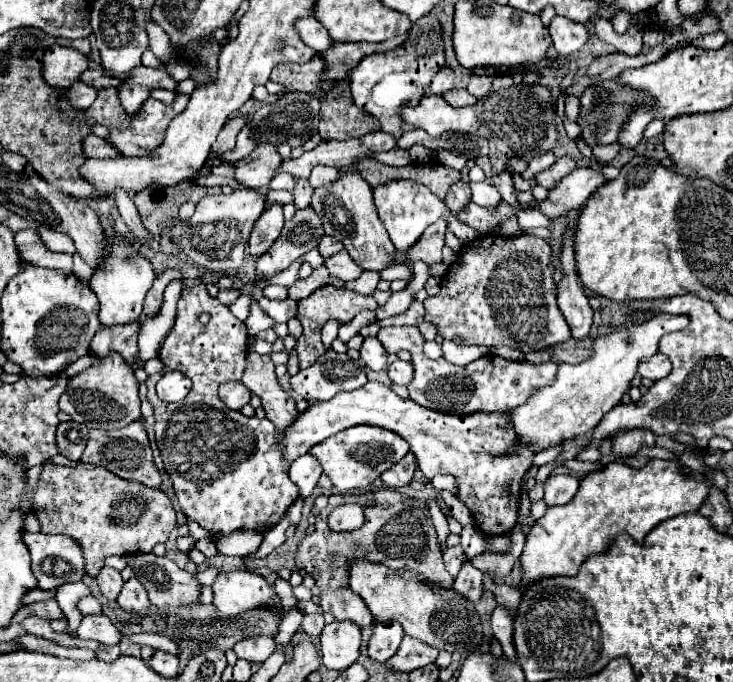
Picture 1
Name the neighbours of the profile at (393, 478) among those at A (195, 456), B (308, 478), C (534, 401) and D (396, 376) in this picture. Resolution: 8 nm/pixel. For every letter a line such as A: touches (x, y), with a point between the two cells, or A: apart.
A: touches (415, 457)
B: apart
C: apart
D: apart

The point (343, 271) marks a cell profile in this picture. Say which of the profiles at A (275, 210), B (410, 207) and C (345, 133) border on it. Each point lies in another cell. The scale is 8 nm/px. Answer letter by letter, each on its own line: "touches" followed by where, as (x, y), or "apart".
A: apart
B: apart
C: apart

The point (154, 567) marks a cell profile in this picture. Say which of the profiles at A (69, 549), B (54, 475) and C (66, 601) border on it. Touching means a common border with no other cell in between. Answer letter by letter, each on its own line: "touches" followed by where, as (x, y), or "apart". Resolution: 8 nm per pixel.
A: apart
B: touches (137, 552)
C: apart

